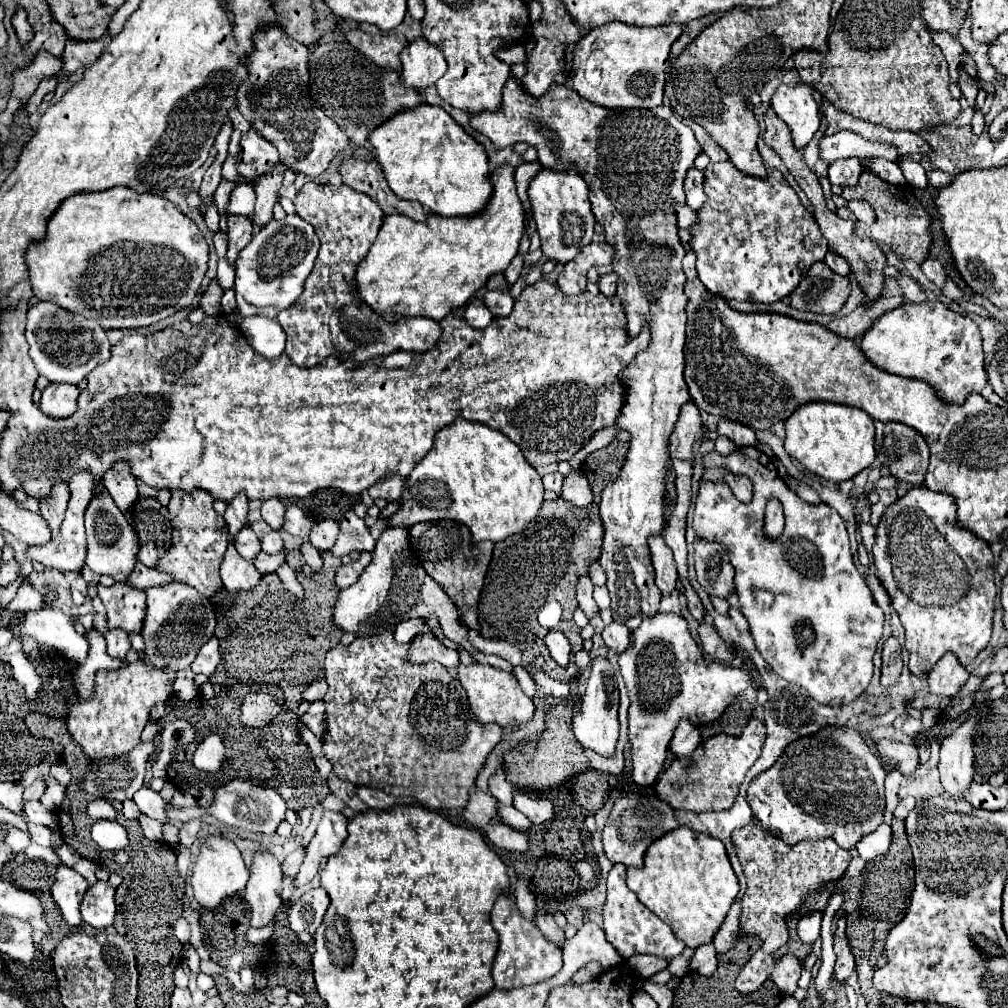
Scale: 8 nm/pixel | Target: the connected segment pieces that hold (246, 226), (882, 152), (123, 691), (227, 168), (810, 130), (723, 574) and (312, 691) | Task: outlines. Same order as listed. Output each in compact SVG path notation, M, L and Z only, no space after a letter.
M229 216L227 226L229 226L229 232L227 232L229 248L227 248L226 258L227 262L234 266L243 246L253 238L253 224L245 216Z
M837 132L833 136L823 136L819 142L819 158L827 164L841 158L855 158L855 156L897 160L897 150L891 144L863 140L855 132Z
M143 662L121 666L119 670L97 672L97 694L89 702L73 698L69 702L67 726L75 742L91 760L121 756L139 744L139 736L149 722L149 710L157 702L165 702L173 693L176 673L173 670L147 668Z
M229 156L229 158L225 160L225 164L223 164L223 178L225 178L225 180L231 180L231 182L235 182L235 184L239 184L241 180L239 180L239 176L237 176L235 162L237 162L235 156Z
M799 82L795 88L781 84L771 98L777 116L789 126L795 148L805 148L821 124L819 104L807 84Z
M695 540L695 572L699 584L709 596L727 600L735 588L735 570L727 562L727 552L723 552L721 544Z
M315 680L315 682L305 690L303 698L309 700L309 702L315 702L315 700L321 700L321 698L325 696L325 692L327 692L327 682L325 682L325 680Z

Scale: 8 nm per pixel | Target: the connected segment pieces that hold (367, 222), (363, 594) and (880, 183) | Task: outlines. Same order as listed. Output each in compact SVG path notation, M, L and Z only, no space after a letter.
M307 182L295 198L295 208L297 214L315 228L321 240L321 250L311 276L307 276L303 296L277 316L277 322L287 334L285 352L293 364L311 368L329 356L337 360L363 362L383 358L399 350L423 354L439 344L443 330L437 320L425 316L407 318L397 314L395 322L387 322L381 314L359 300L355 272L359 262L367 256L385 218L373 198L345 184L331 186Z
M387 528L377 540L371 564L353 586L339 592L333 612L335 626L343 632L353 632L357 638L369 638L381 632L393 632L401 620L435 614L441 630L445 630L445 636L469 650L479 664L489 664L513 672L513 666L507 660L499 656L485 656L467 642L467 628L459 624L455 604L451 604L449 596L439 588L439 584L435 584L435 580L431 580L431 576L427 576L427 572L417 562L419 560L413 556L409 546L407 528Z
M863 170L861 180L857 186L843 186L843 194L845 200L865 200L873 206L875 214L877 214L877 222L871 226L871 236L873 240L877 240L879 244L891 246L899 256L909 258L917 264L923 264L929 256L929 248L931 248L931 224L933 224L933 216L923 208L923 204L915 198L913 188L909 184L897 186L897 184L889 184L887 180L879 178L877 174Z

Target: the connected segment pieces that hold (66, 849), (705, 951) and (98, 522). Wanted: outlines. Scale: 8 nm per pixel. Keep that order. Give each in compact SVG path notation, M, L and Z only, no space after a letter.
M63 844L63 846L59 848L59 858L63 860L63 864L69 864L69 866L75 866L75 862L81 860L79 852L77 852L75 848L71 848L69 844Z
M713 944L707 946L699 946L691 958L691 970L703 976L711 976L717 968L717 952L713 948Z
M107 492L93 496L91 504L85 512L85 530L87 530L87 558L85 564L95 574L109 574L117 582L125 582L127 576L135 570L137 552L139 552L139 538L133 526L127 522L125 514L117 508Z

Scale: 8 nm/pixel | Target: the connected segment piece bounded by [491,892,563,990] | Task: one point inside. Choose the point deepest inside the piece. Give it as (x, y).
(525, 957)

